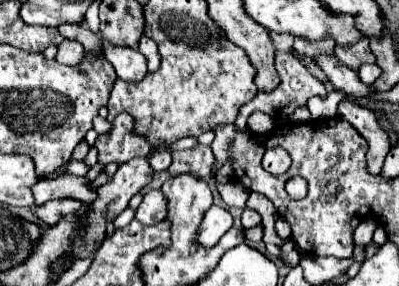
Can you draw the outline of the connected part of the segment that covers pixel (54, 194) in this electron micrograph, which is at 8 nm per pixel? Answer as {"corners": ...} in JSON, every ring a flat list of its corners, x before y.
{"corners":[[61,174,57,178,41,178,41,182,33,186,33,196,37,204,45,204,55,198,75,198,91,204,97,200,97,190,91,188,87,176]]}

